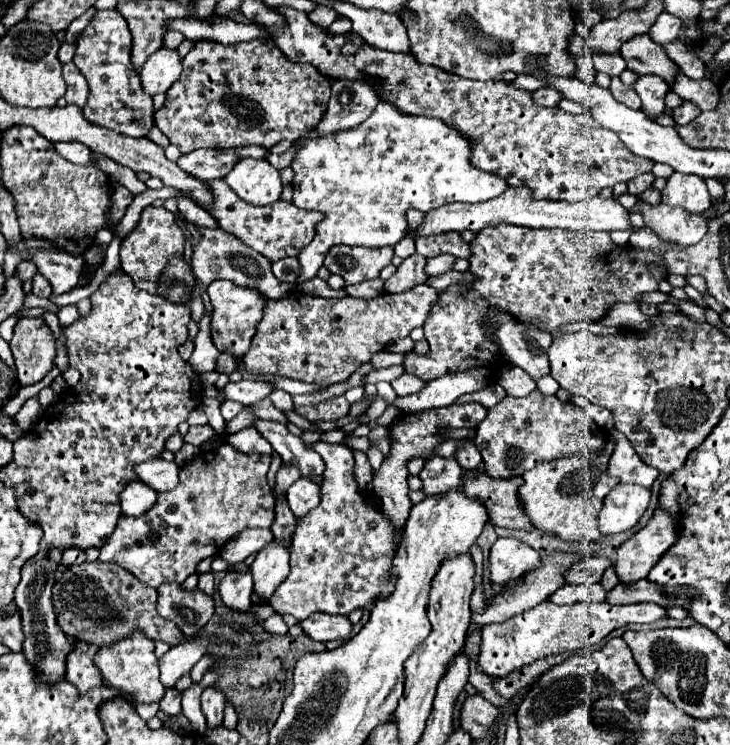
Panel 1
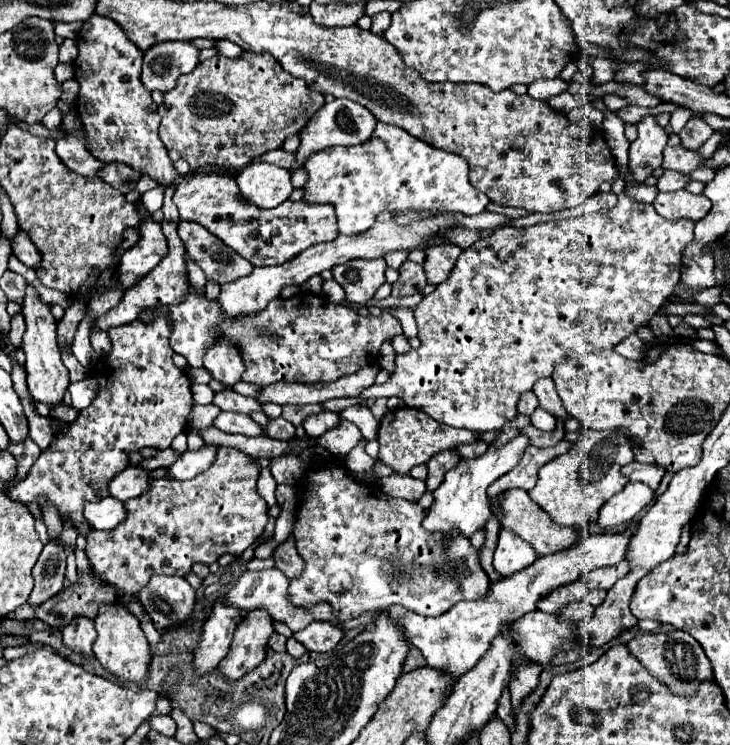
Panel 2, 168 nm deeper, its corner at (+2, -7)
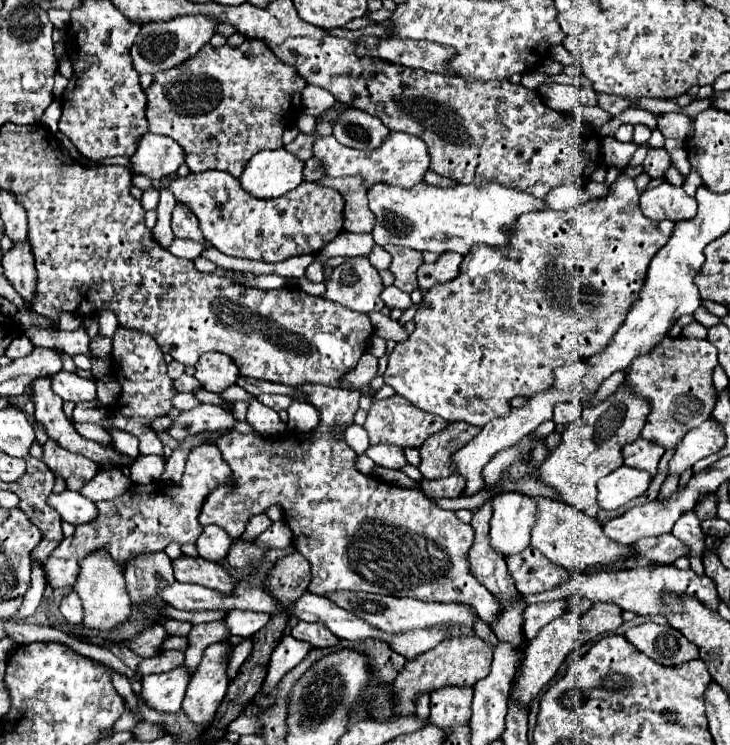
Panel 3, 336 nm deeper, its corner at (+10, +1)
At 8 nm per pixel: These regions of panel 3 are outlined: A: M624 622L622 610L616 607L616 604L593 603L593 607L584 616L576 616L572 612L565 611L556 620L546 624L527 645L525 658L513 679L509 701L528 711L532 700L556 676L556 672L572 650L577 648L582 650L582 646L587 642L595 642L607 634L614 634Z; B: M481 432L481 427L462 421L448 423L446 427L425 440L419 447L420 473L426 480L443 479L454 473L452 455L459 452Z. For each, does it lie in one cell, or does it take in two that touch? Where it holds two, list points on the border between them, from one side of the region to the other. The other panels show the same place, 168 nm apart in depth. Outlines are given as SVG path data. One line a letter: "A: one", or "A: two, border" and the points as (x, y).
A: one
B: one

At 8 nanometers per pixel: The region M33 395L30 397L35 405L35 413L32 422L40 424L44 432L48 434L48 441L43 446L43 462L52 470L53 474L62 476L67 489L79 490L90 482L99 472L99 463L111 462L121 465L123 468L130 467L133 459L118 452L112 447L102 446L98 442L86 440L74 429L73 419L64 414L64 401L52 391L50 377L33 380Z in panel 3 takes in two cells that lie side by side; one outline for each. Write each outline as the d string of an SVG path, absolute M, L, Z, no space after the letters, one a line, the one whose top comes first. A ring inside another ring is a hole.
M50 377L33 380L31 386L33 387L33 395L30 398L35 405L35 413L31 420L33 423L36 422L36 424L40 424L40 426L44 428L44 432L48 434L49 440L55 441L56 444L62 446L62 448L75 452L75 454L81 454L82 456L93 460L93 462L111 462L121 465L123 468L130 467L130 464L133 461L132 457L121 454L121 452L118 452L113 446L102 446L102 444L98 442L86 440L86 438L80 436L74 429L73 419L66 417L64 410L62 410L64 401L52 391Z
M49 439L43 446L43 462L53 474L64 478L67 489L82 489L99 472L99 463L66 450Z

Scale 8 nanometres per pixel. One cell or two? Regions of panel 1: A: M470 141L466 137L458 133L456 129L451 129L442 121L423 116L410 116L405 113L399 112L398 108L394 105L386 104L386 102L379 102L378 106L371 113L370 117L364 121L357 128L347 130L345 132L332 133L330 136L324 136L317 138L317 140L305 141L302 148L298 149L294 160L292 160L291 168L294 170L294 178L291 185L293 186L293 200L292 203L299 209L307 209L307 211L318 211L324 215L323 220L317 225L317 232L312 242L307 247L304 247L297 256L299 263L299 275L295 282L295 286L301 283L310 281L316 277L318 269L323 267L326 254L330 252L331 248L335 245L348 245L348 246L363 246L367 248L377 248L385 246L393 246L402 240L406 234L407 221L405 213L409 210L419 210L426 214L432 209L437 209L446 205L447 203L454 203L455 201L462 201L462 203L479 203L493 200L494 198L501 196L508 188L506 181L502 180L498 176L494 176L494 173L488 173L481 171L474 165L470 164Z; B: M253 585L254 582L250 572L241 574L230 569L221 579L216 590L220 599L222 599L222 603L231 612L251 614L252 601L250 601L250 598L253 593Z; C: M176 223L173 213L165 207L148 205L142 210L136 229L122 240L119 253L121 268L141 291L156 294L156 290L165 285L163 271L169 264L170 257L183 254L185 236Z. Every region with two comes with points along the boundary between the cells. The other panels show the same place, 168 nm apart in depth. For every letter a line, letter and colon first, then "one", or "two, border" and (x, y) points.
A: one
B: one
C: one

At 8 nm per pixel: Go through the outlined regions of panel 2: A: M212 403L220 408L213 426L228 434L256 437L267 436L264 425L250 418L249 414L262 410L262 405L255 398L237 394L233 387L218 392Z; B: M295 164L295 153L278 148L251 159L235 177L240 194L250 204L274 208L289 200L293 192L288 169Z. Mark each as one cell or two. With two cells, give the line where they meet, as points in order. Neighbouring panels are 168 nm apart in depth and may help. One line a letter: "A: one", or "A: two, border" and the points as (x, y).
A: two, border (220, 411), (236, 411), (248, 415)
B: two, border (251, 163), (255, 160), (260, 160), (287, 169)

